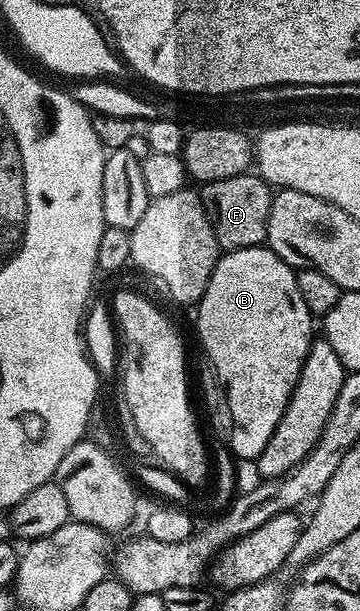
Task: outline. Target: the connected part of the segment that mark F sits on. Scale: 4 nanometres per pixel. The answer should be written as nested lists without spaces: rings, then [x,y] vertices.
[[[251,171],[238,173],[229,179],[208,181],[202,186],[203,209],[207,212],[220,250],[248,249],[266,242],[272,196],[272,186]]]

